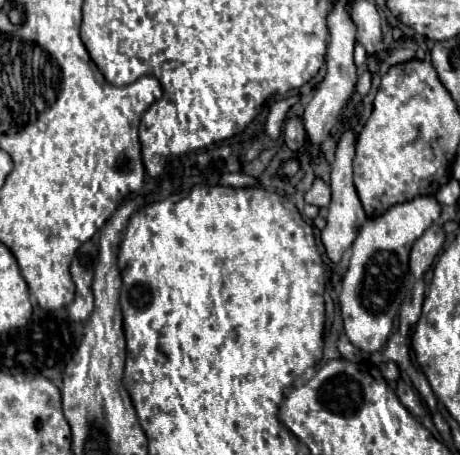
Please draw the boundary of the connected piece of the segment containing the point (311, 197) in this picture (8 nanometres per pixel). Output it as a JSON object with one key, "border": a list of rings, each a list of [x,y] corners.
{"border":[[[321,179],[313,181],[313,187],[305,193],[305,203],[317,205],[317,207],[327,207],[331,201],[331,189],[325,185]]]}

